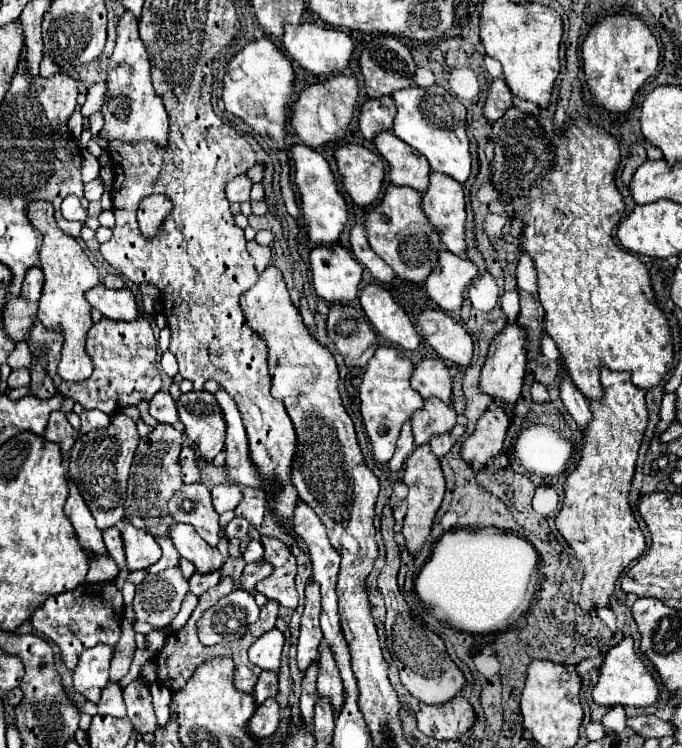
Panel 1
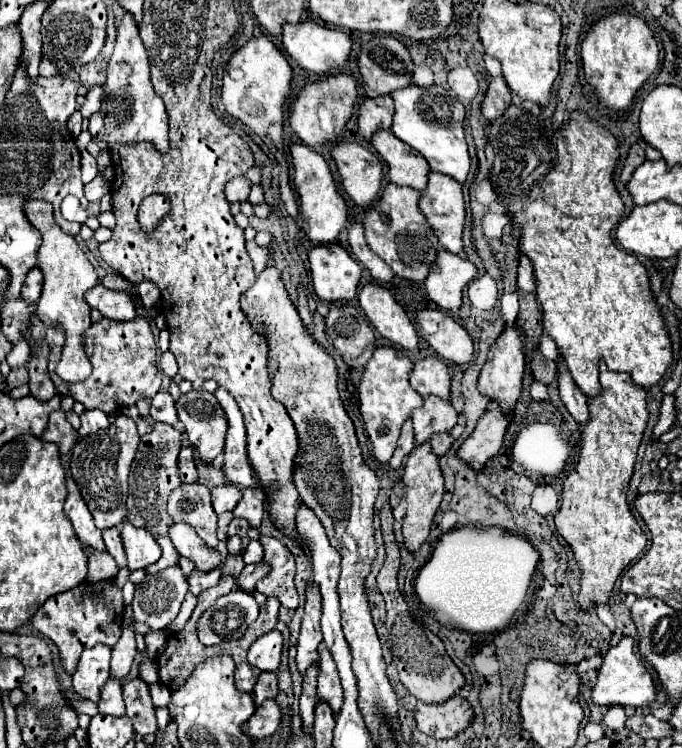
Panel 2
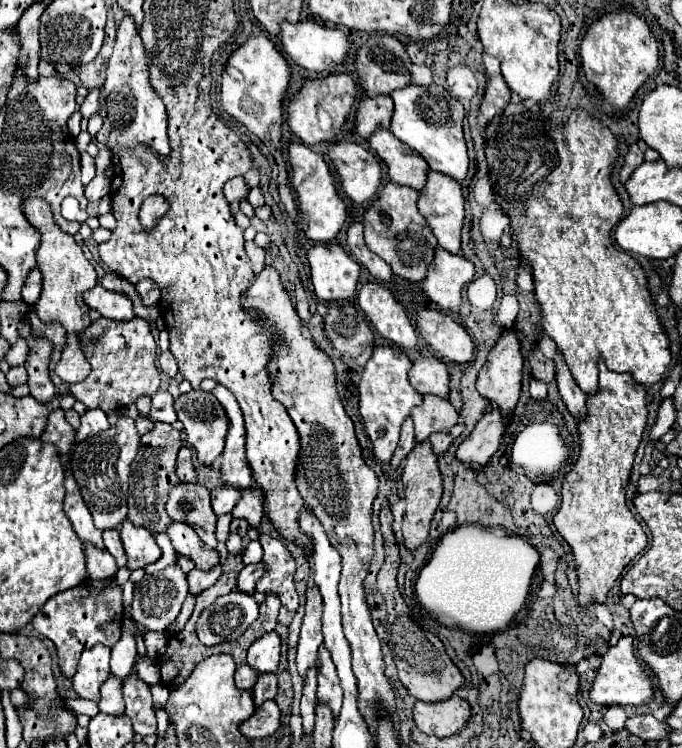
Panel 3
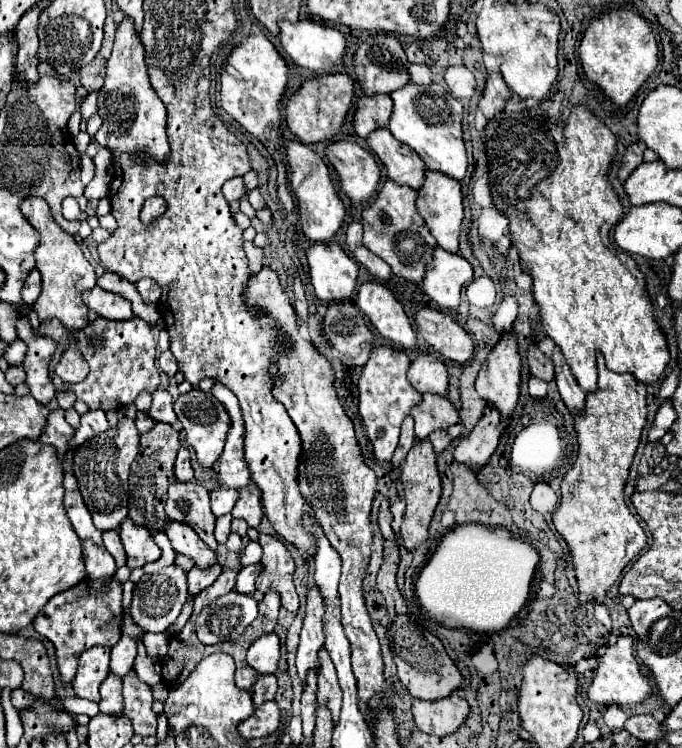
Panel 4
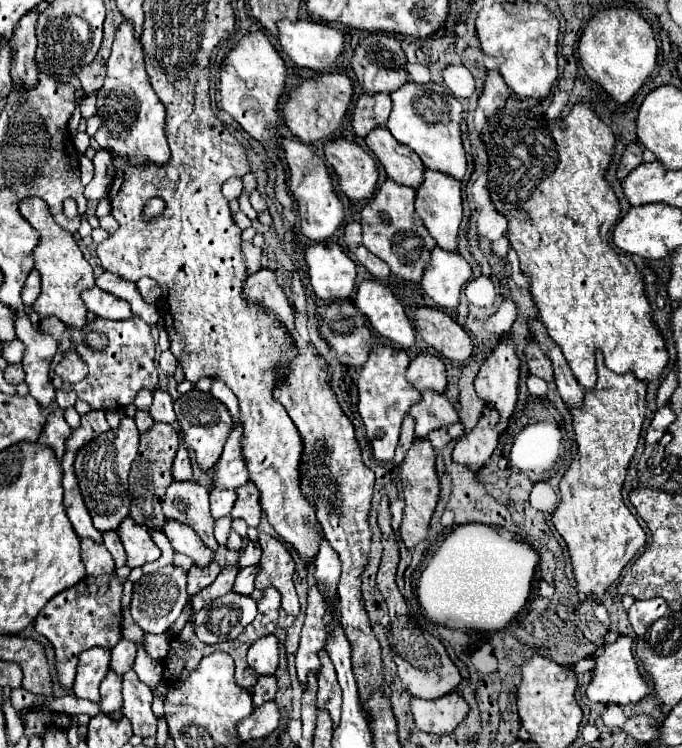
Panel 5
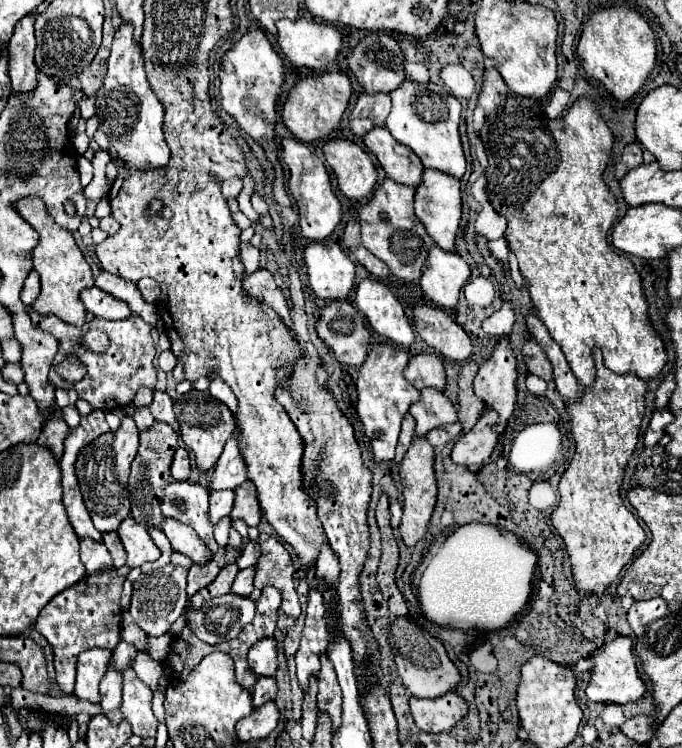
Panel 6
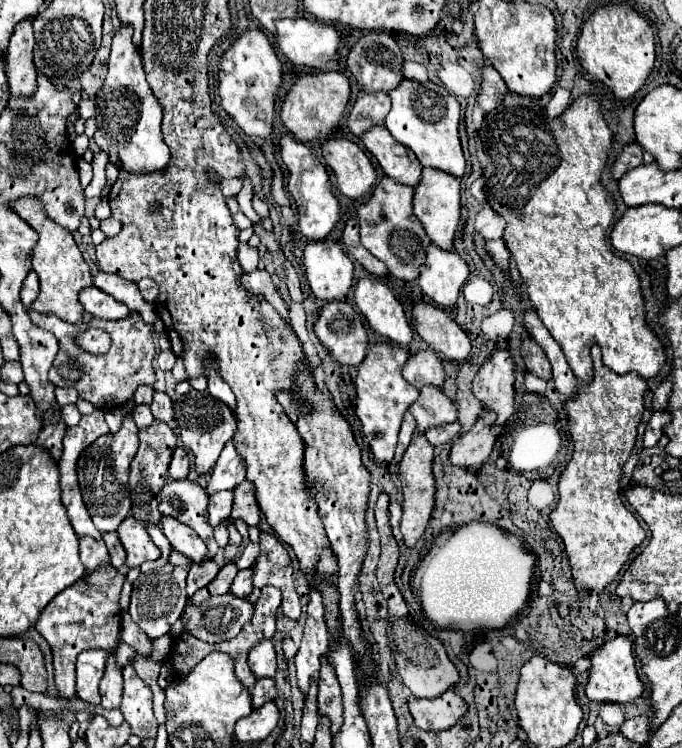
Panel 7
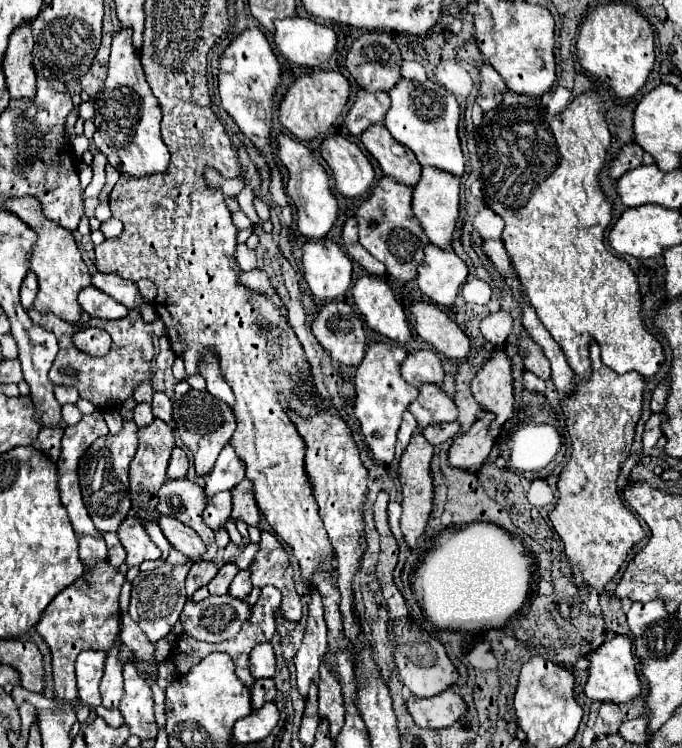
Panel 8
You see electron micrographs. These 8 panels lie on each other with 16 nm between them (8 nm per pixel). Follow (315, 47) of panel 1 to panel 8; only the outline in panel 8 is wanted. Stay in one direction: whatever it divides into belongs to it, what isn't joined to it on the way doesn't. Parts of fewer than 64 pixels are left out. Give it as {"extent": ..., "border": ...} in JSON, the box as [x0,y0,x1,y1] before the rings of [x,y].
{"extent":[274,16,338,68],"border":[[[294,16],[274,20],[274,26],[274,44],[284,58],[298,66],[322,68],[336,52],[338,34],[326,24]]]}

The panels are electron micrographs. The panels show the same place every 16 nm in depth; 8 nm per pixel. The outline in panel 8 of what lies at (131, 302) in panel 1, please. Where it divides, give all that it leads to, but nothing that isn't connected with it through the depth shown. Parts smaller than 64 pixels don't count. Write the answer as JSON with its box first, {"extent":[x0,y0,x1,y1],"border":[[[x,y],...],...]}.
{"extent":[78,286,128,320],"border":[[[92,286],[80,290],[78,302],[84,312],[88,312],[90,316],[102,318],[102,320],[120,320],[120,318],[128,316],[128,308],[124,308],[124,304],[104,296],[104,292],[100,292],[98,288],[92,288]]]}

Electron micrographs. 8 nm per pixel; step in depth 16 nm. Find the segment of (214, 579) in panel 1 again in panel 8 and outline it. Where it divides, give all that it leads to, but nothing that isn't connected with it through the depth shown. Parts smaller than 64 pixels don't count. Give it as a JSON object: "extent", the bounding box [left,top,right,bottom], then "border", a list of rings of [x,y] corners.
{"extent":[186,562,218,598],"border":[[[194,562],[190,572],[188,572],[188,578],[186,578],[186,594],[188,598],[192,598],[192,594],[206,586],[218,572],[218,564],[214,562]]]}

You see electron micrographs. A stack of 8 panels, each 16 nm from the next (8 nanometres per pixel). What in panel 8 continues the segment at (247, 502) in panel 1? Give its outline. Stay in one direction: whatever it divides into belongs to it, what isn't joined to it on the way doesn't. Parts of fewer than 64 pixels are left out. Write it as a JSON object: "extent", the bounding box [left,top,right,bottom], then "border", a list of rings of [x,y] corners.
{"extent":[232,480,260,526],"border":[[[242,480],[232,490],[232,520],[244,520],[248,526],[258,526],[260,522],[260,510],[256,506],[256,498],[252,492],[252,482]]]}

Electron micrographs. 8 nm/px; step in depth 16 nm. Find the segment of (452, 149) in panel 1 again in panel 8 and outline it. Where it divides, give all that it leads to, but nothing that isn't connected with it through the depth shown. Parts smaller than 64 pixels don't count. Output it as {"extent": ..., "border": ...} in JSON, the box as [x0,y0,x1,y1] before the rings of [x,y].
{"extent":[384,78,464,176],"border":[[[402,78],[388,92],[392,106],[384,118],[384,126],[390,134],[404,146],[408,146],[422,166],[434,166],[444,172],[452,172],[454,176],[464,174],[464,154],[458,138],[458,120],[460,120],[460,104],[458,100],[440,84],[426,80],[424,84]]]}

